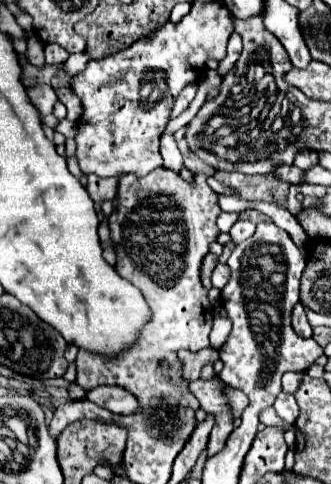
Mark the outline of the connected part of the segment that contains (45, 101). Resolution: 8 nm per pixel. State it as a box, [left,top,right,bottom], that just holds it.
[28,84,58,116]

